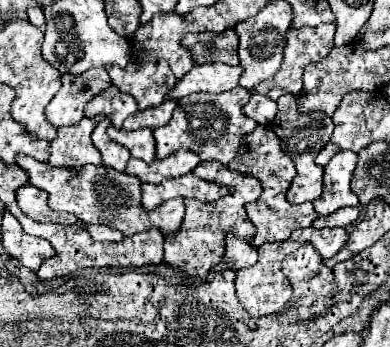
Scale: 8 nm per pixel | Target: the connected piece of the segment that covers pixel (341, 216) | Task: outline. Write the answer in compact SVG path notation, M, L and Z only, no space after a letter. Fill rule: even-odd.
M348 206L348 208L342 208L342 210L336 210L334 214L328 214L328 216L320 216L320 218L316 218L314 222L312 222L312 226L314 228L324 228L324 226L328 226L328 228L334 228L334 226L348 226L348 224L352 224L356 218L358 218L358 206Z

